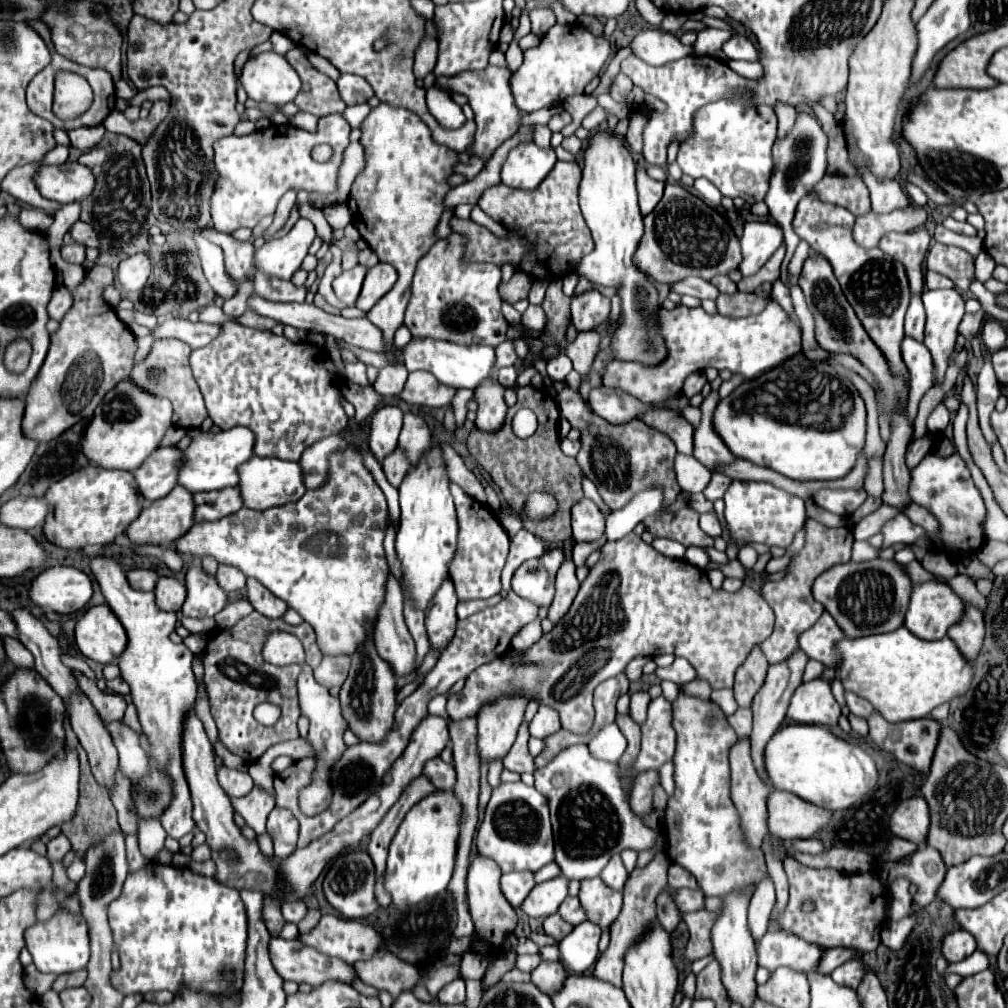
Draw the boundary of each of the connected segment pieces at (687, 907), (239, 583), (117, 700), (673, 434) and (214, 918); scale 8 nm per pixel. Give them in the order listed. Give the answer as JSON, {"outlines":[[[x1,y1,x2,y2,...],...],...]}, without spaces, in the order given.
{"outlines":[[[671,889,671,891,683,913,705,909,705,895,699,889]],[[219,563,219,569,217,569,217,581,219,581,219,585,221,585,227,593,231,593,231,591,237,591,237,589,243,589,247,579,245,579,245,575,243,575,237,567]],[[73,669,73,675,77,677,79,687,83,689,83,693,91,699,91,703,93,703,93,707,97,709,99,717,103,717,105,721,121,719,121,717,123,717,123,713,125,713,125,709,127,709,127,703,125,703,125,699,123,699,121,695,99,691,95,679,85,677,85,675,83,675,81,671,77,671,77,669]],[[651,411,641,417,645,423,663,429,677,445,677,453,683,455,693,455,693,427,689,421,683,421,677,417,675,411]],[[149,863,137,873,127,875,123,893,109,907,109,925,113,931,115,945,119,949,121,965,111,971,111,985,121,995,167,989,175,993,181,983,187,983,193,989,207,989,211,993,223,991,229,983,221,977,221,969,235,969,235,987,243,979,243,955,247,947,247,913,239,891,215,883,211,877,199,875,189,867,173,867]]]}

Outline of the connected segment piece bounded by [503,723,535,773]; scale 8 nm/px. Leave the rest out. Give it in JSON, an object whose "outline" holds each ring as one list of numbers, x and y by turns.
{"outline":[[521,723,517,739,515,739,511,751,503,759,505,769,517,771,517,773,535,773,535,759,531,757,529,749,527,749,527,739,529,739,529,725]]}

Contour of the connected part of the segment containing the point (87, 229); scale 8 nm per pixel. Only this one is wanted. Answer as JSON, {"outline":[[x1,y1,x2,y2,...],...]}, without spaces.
{"outline":[[77,221,73,227,71,227,71,237,77,241,77,243,81,243,81,245,87,245,87,247,99,247,99,237,97,237,97,233,93,231,93,227,91,225,87,225,87,223,83,223,83,221]]}

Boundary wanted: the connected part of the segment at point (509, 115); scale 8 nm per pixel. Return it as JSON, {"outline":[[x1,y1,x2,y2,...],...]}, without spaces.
{"outline":[[487,65,481,71,461,71,459,75,453,77,437,77,437,85,445,91,451,93,463,93,469,99,469,105,475,113,475,139,471,143,471,147,467,149,469,155,477,155,481,159,487,159,493,155,493,151,511,135,517,133,517,129,521,127,521,119,525,117,523,111,519,111,515,107,515,99,511,93,511,71,507,67,495,67,495,65]]}

